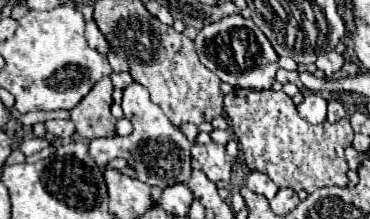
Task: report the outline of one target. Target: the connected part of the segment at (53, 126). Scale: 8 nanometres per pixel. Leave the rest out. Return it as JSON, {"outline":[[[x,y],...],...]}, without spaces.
{"outline":[[[69,119],[47,121],[45,127],[47,127],[47,133],[53,133],[53,135],[63,137],[63,139],[71,139],[71,137],[75,135],[75,125],[73,125],[73,121],[69,121]]]}

